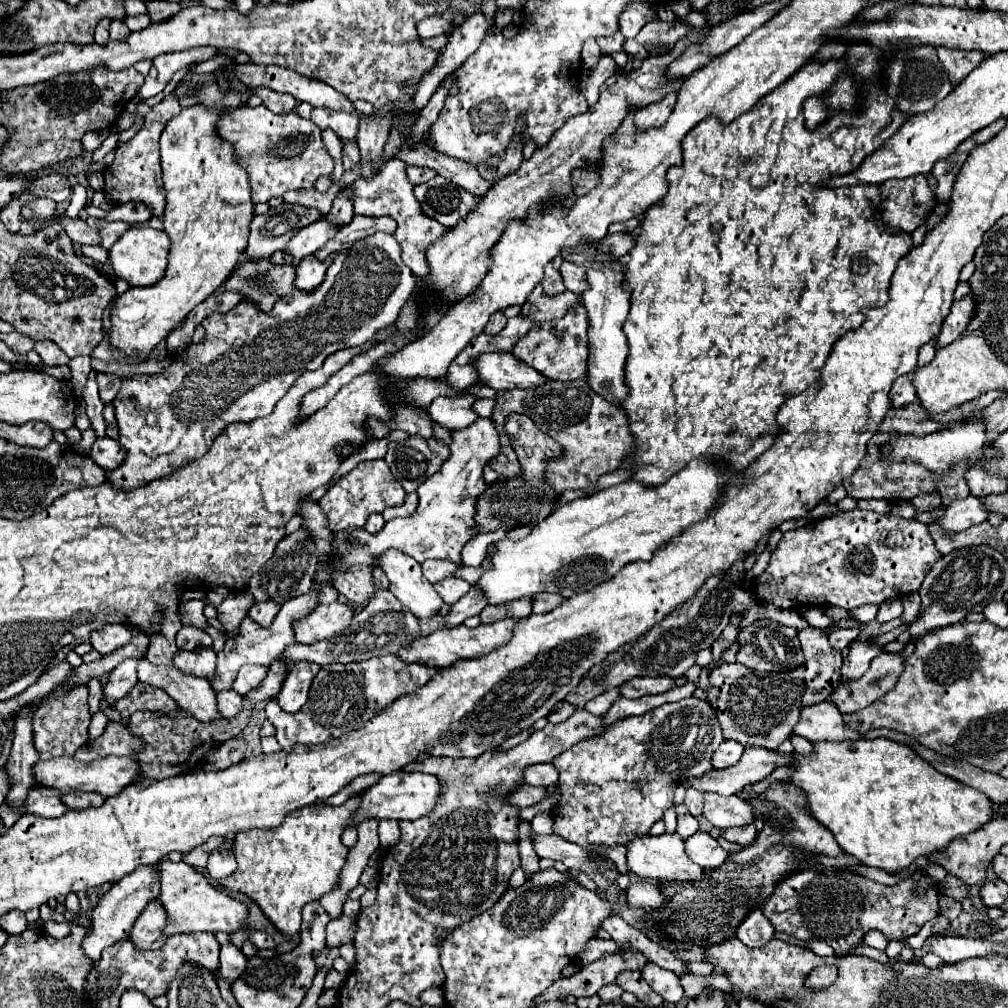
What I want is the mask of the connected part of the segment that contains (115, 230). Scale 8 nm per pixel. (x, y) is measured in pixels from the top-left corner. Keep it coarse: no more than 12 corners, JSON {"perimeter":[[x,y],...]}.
{"perimeter":[[116,223],[100,227],[100,245],[110,249],[128,225]]}

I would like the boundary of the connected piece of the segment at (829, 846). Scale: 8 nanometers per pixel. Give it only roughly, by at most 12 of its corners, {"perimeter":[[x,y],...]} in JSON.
{"perimeter":[[782,781],[750,805],[762,815],[756,843],[730,853],[746,865],[776,843],[838,857],[832,833]]}

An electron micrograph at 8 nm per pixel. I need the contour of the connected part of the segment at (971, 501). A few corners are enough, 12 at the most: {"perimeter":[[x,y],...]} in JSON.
{"perimeter":[[974,495],[944,507],[934,521],[946,533],[960,533],[988,519]]}

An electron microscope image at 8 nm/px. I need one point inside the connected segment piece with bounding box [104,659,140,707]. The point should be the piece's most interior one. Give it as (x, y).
(123, 678)

